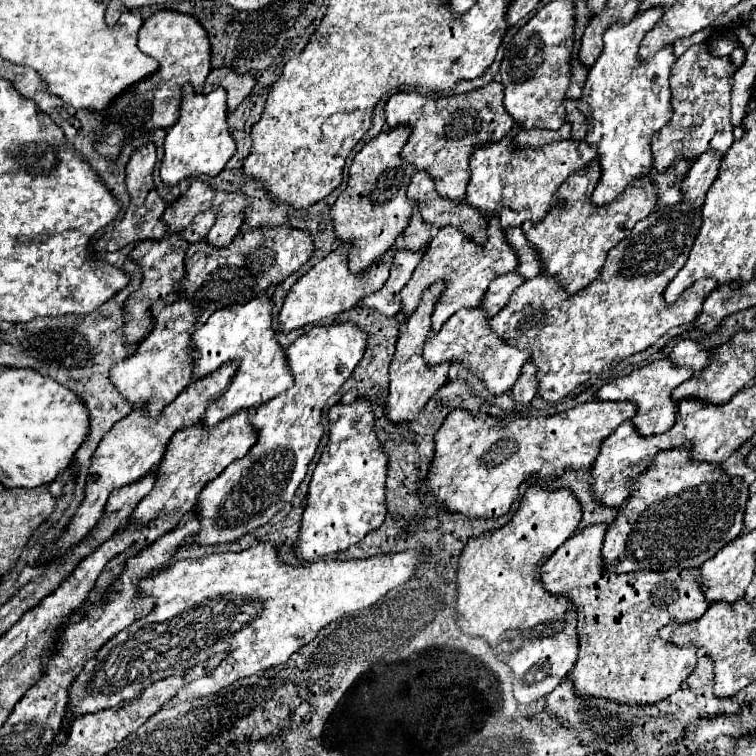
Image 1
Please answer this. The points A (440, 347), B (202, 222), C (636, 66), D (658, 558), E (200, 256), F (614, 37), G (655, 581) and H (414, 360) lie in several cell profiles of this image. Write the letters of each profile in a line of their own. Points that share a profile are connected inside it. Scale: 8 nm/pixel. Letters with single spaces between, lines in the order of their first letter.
A
B
C F
D
E
G
H

